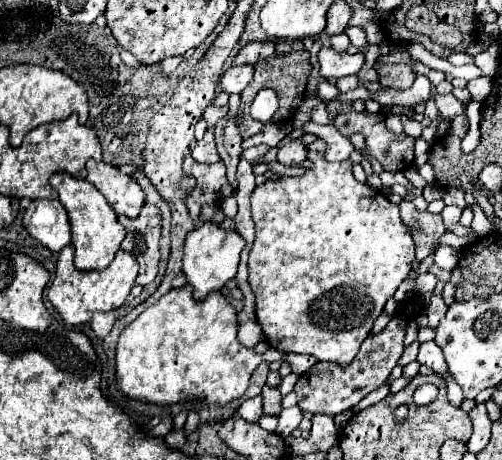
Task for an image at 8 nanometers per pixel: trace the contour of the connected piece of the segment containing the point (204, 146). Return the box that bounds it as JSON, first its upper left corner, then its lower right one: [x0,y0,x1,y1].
[192,130,220,164]

